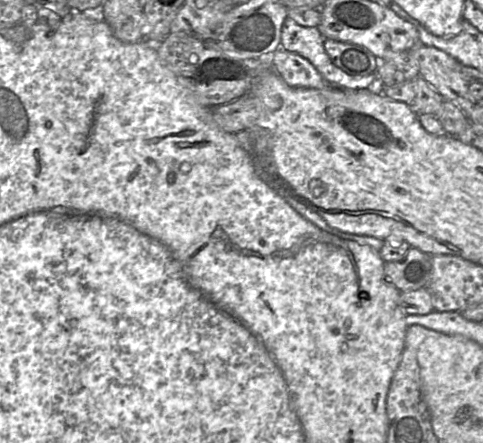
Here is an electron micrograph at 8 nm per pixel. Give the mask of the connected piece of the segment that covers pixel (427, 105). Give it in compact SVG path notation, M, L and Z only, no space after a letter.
M421 76L393 87L384 85L382 94L405 103L417 115L435 115L444 100Z

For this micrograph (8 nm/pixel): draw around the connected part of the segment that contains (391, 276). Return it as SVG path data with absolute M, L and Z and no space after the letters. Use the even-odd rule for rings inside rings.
M410 247L405 256L394 262L384 263L384 276L400 292L417 290L429 284L432 255Z

